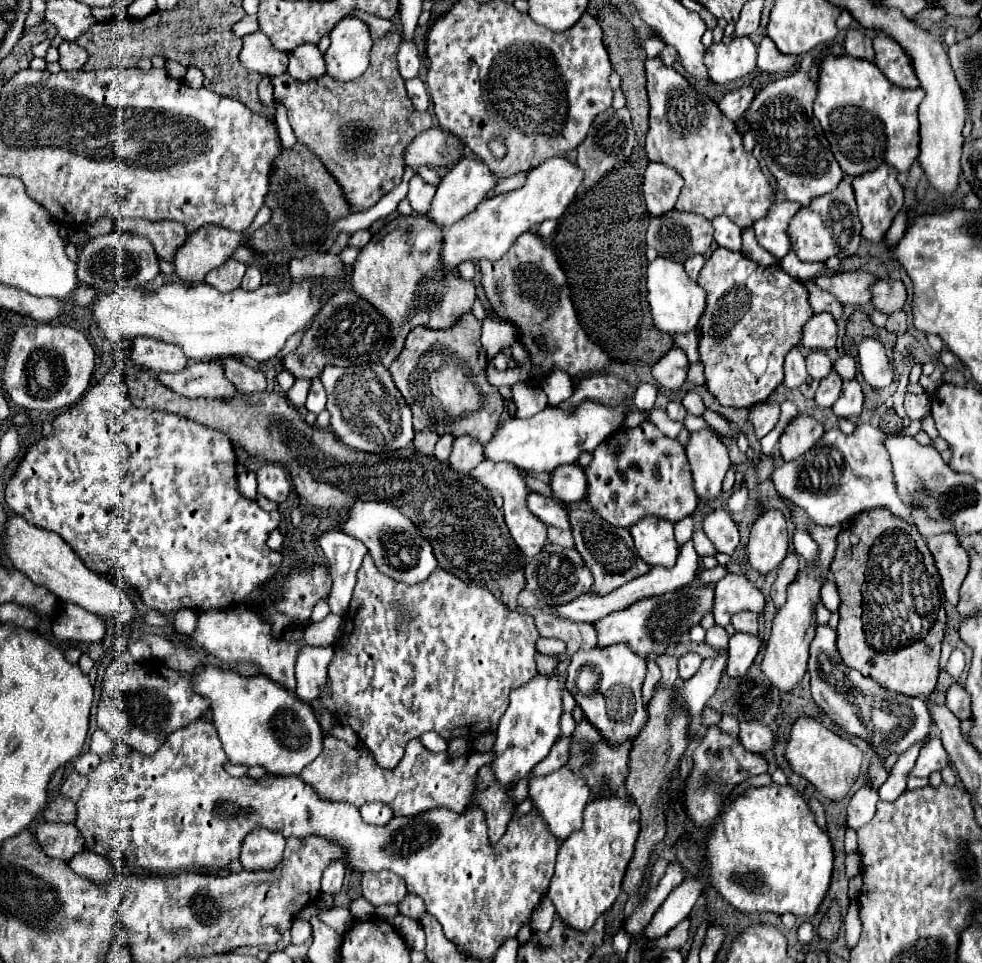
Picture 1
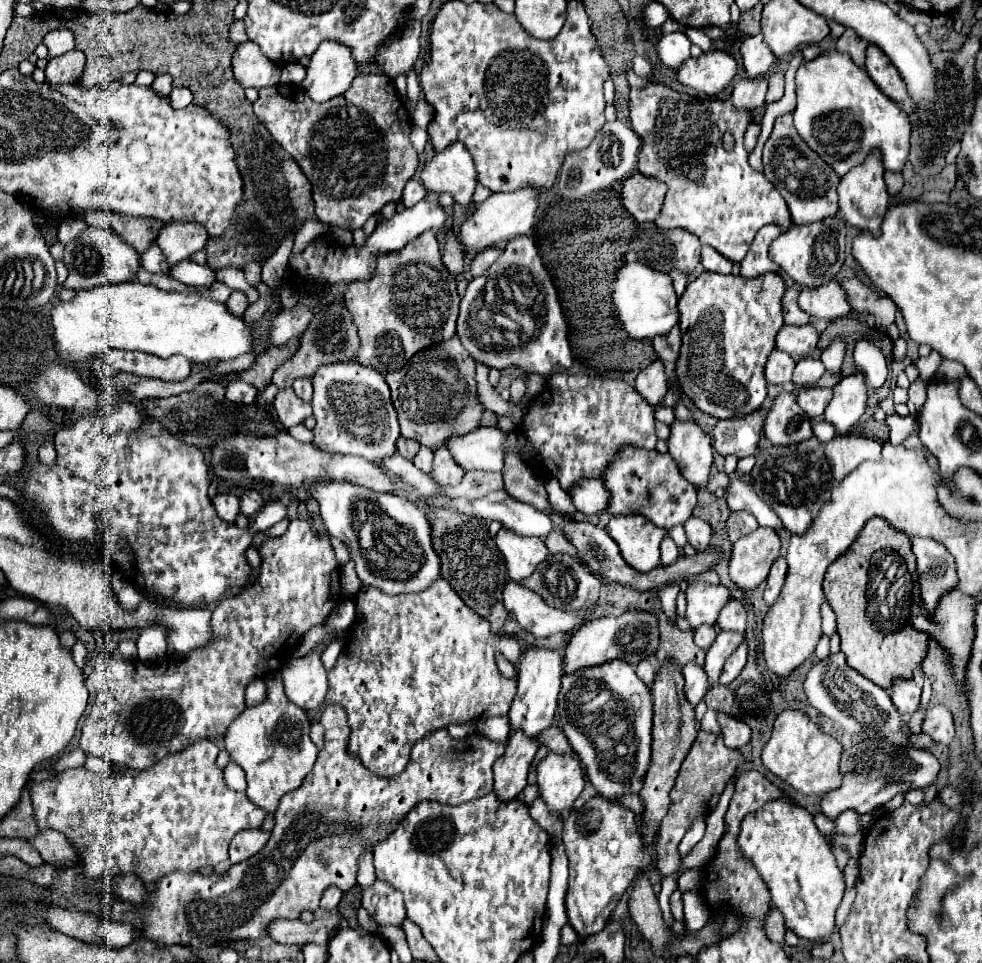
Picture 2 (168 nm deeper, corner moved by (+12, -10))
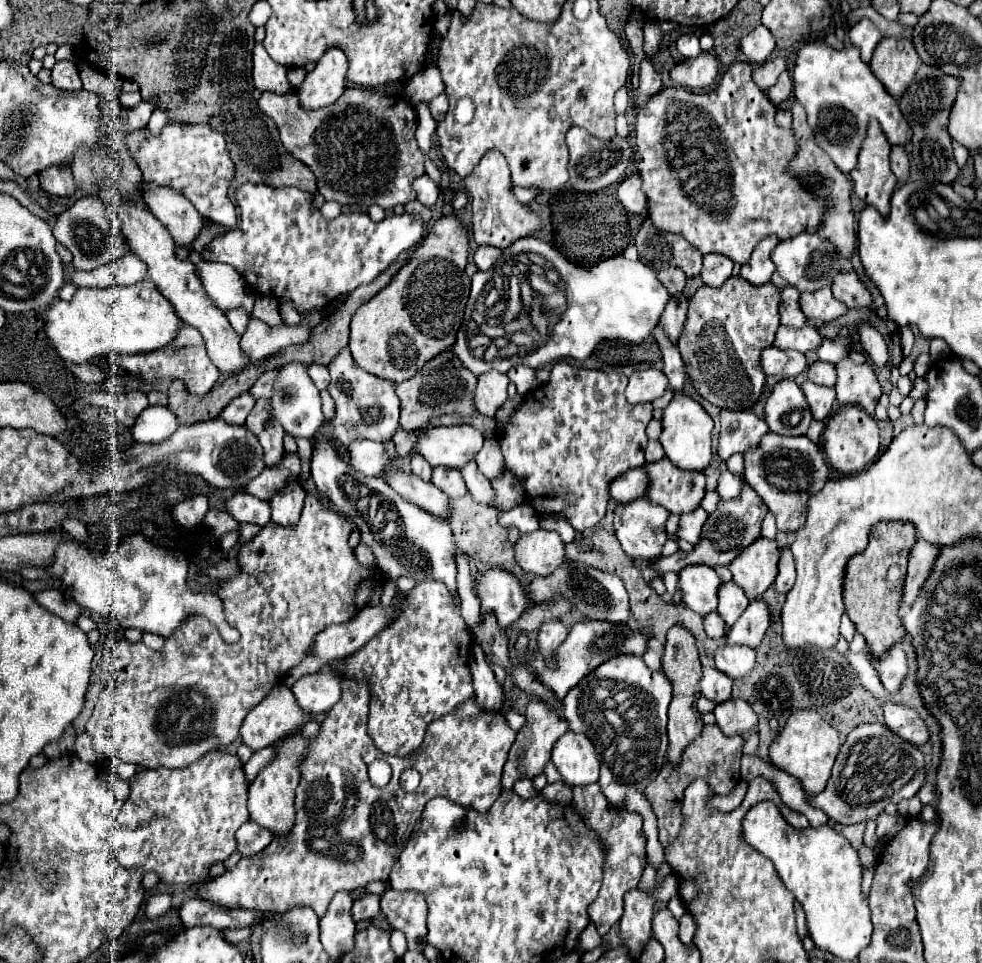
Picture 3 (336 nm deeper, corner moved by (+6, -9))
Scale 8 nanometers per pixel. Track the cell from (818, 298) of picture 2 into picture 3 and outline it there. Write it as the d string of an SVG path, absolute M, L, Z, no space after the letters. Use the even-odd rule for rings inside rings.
M830 287L818 289L814 293L800 293L800 309L808 319L820 321L834 321L848 311L846 305L834 299Z

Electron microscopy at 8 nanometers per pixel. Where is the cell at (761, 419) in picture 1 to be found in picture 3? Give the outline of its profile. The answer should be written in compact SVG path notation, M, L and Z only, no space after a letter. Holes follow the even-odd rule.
M722 409L720 421L722 421L720 439L718 439L720 461L726 461L734 453L746 451L750 445L756 445L760 437L766 435L768 431L766 421L750 411Z

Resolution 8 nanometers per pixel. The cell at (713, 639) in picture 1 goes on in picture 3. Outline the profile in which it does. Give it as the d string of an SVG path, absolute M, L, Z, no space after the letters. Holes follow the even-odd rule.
M712 611L710 615L704 617L704 631L706 631L706 635L712 637L712 639L722 639L722 637L724 637L726 625L724 625L722 617L720 617L716 611Z

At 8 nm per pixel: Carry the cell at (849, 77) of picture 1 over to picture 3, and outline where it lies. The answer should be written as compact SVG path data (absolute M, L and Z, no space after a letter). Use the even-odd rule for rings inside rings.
M824 41L806 43L798 51L792 81L794 95L808 113L808 123L816 133L818 145L826 149L842 173L848 175L854 169L860 143L866 137L866 127L872 117L880 121L890 145L906 145L910 141L910 125L906 125L898 101L886 93L884 85L870 71L870 65L860 59L856 47L838 51Z

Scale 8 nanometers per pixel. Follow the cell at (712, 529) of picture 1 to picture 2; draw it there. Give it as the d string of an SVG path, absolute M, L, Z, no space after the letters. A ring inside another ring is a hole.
M690 518L686 524L686 536L688 536L688 542L698 550L698 552L706 552L710 546L712 546L712 526L700 518Z

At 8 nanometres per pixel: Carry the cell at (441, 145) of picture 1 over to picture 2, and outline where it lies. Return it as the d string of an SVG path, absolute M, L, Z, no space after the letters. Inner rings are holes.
M454 142L446 150L436 152L432 160L424 164L420 180L426 190L450 194L460 206L468 206L472 202L474 186L478 182L472 156L460 142Z

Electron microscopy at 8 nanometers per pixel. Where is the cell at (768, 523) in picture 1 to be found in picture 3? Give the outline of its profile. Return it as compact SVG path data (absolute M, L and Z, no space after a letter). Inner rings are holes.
M758 539L754 545L746 547L728 569L734 575L734 583L740 585L750 601L758 599L776 579L776 565L780 557L780 547L774 539Z

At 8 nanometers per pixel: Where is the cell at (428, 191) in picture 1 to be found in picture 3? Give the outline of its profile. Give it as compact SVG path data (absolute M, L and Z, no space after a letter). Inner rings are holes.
M420 175L416 181L414 181L414 189L418 193L418 201L432 207L438 199L438 193L440 193L440 185L434 183L428 175Z

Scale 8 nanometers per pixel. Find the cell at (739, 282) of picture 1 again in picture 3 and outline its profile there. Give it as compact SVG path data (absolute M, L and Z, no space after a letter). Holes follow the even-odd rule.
M730 277L722 289L702 285L690 297L686 323L678 339L686 373L696 391L712 405L724 409L750 409L762 395L766 379L760 353L774 343L778 325L778 287L772 283L754 287L742 277Z

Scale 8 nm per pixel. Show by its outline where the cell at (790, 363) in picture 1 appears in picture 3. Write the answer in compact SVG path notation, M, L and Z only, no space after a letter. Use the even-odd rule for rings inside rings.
M772 345L762 351L762 369L766 375L794 379L806 369L806 357L804 353L782 351Z

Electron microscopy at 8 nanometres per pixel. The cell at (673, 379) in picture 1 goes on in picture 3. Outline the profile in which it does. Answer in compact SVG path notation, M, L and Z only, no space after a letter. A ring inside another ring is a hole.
M642 369L630 375L630 383L626 387L626 399L630 403L648 403L658 399L668 389L668 379L660 369Z

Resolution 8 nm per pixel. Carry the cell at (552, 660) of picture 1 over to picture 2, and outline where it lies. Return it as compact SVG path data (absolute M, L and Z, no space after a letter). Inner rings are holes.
M501 654L496 656L496 661L498 668L503 676L507 678L516 678L517 677L517 669L516 667L508 662Z

